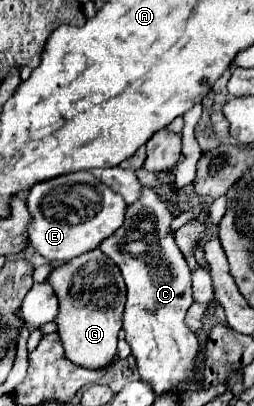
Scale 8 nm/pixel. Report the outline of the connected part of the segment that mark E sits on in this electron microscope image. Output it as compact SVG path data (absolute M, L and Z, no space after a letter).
M73 172L47 182L39 182L31 188L27 208L31 210L29 242L49 262L69 262L87 250L99 246L101 240L111 236L125 216L125 200L109 190L89 172Z

